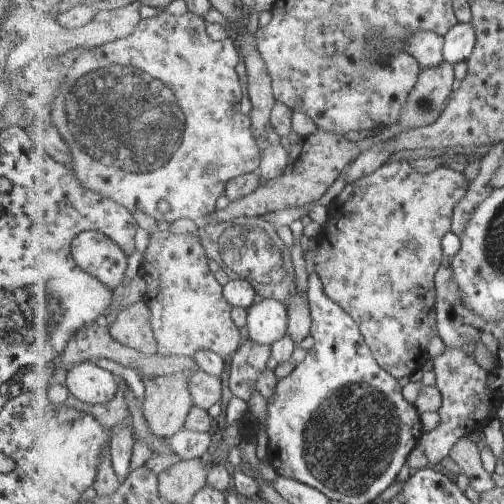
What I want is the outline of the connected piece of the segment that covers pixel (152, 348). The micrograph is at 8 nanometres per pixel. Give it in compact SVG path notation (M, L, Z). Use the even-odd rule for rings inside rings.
M146 300L127 306L109 327L111 336L142 355L158 355L158 340L152 326L152 314Z

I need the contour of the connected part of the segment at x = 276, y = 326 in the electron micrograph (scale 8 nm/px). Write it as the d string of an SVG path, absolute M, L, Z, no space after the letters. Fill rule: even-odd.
M261 298L248 310L246 337L259 344L271 345L288 332L289 317L284 302Z

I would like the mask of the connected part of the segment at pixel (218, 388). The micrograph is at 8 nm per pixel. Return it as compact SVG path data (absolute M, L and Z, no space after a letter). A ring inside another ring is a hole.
M201 368L193 371L187 378L189 394L193 398L193 404L209 410L215 402L221 400L223 386L221 378L206 373Z

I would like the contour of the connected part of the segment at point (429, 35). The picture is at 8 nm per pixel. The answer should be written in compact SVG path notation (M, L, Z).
M436 32L413 33L400 40L400 45L407 49L421 69L439 66L444 61L445 37Z

